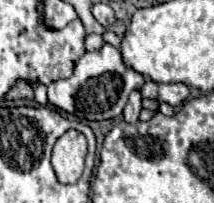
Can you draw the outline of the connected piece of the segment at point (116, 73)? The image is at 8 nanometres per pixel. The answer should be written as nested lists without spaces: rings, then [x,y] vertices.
[[[105,44],[99,52],[85,52],[83,58],[75,64],[75,72],[71,78],[55,80],[49,84],[49,102],[77,118],[85,120],[113,120],[121,116],[129,92],[141,90],[145,84],[143,76],[139,72],[131,72],[123,64],[123,58],[119,56],[119,50],[111,44]]]

